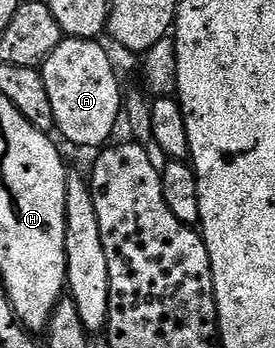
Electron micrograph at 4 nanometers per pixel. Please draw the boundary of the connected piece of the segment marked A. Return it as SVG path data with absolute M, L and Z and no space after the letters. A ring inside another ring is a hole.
M65 37L39 69L47 87L47 99L51 99L56 132L61 132L73 145L86 145L93 150L110 140L108 137L112 135L117 120L120 122L123 117L121 81L101 43L97 39Z

